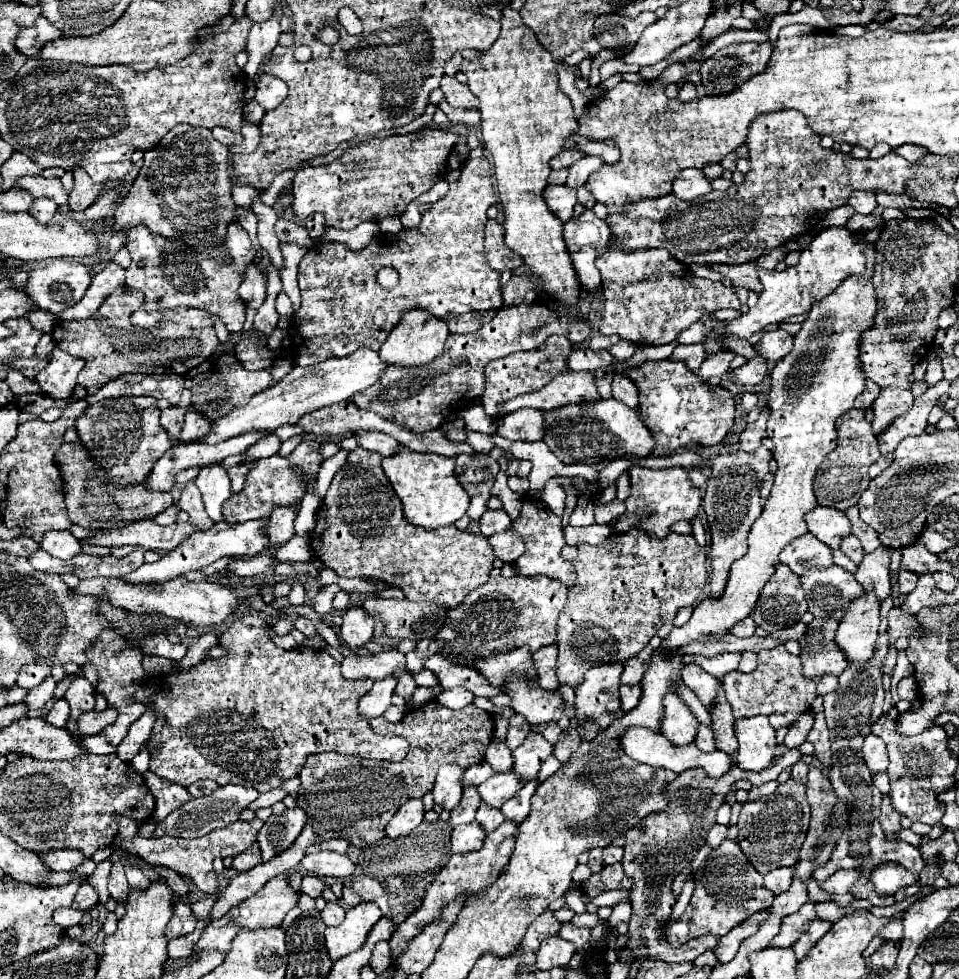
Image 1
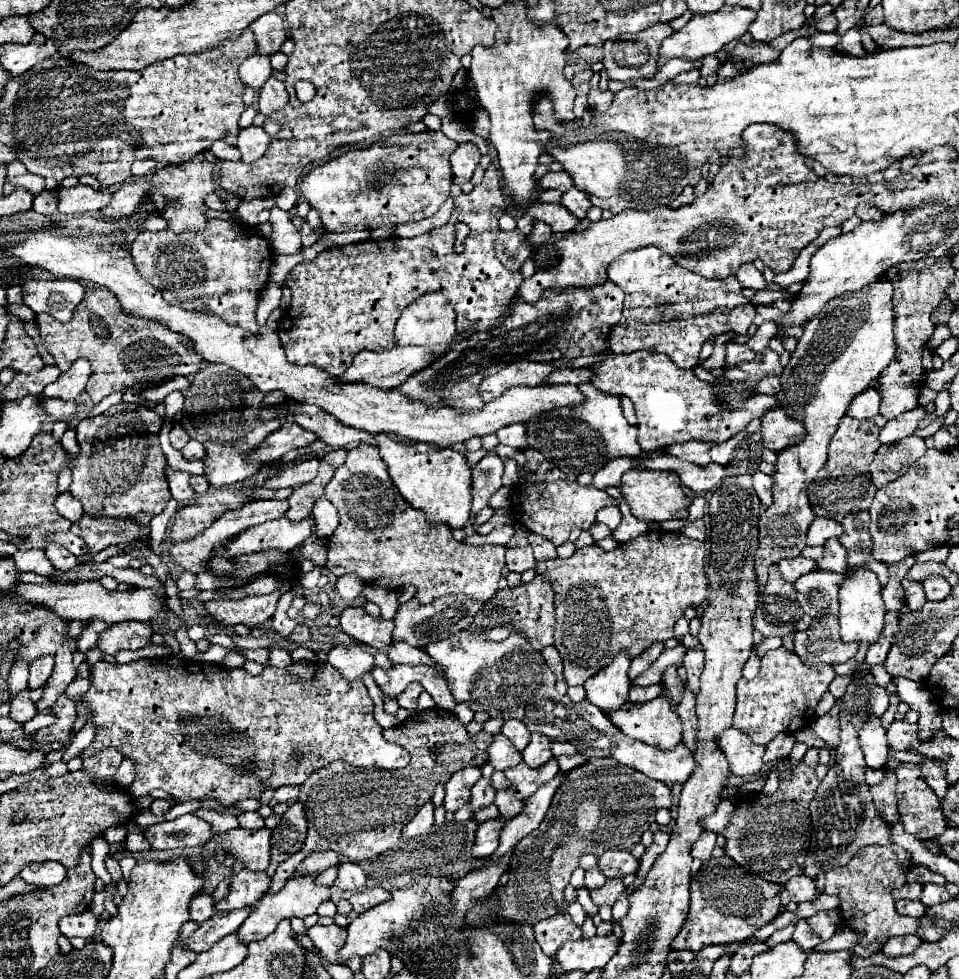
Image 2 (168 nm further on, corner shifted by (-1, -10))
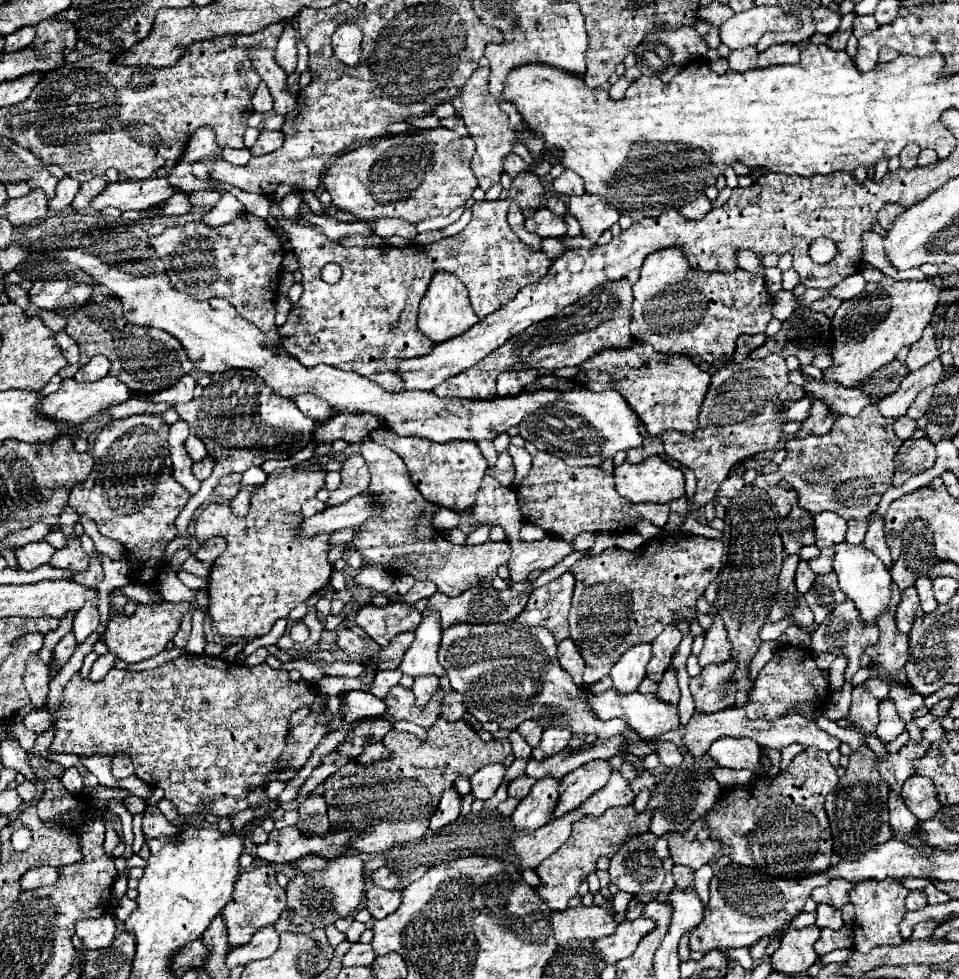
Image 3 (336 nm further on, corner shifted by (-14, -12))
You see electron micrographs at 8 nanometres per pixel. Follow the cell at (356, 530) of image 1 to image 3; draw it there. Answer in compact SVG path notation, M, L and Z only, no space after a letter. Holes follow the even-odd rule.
M366 440L360 446L360 454L364 456L372 474L368 492L376 492L376 496L380 496L380 504L384 504L384 512L376 512L372 520L366 520L360 524L360 528L354 528L350 548L362 556L362 568L382 564L384 568L412 576L414 580L430 580L438 586L438 592L446 596L460 596L472 586L490 588L492 580L498 576L498 566L508 562L510 544L488 540L478 546L456 546L448 542L444 534L432 524L438 506L426 502L416 490L404 460L374 440Z

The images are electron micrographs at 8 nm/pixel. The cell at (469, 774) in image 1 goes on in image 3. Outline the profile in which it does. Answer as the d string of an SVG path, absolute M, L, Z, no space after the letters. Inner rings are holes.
M542 778L536 780L530 794L518 804L516 812L512 814L514 832L534 832L542 824L546 824L552 806L558 800L558 780Z

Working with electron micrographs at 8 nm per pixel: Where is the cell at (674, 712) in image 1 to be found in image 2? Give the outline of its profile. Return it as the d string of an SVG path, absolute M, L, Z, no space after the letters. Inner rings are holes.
M665 694L643 704L627 702L619 710L609 710L607 716L633 740L665 750L681 744L681 722L677 712L671 710Z

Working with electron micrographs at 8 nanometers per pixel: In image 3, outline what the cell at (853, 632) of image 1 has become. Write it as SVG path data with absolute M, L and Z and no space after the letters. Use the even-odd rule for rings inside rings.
M838 544L834 556L834 572L838 574L838 586L840 590L856 604L864 624L876 624L878 616L890 608L890 598L892 598L892 580L888 568L878 560L870 550L866 550L862 544L852 546L852 544Z

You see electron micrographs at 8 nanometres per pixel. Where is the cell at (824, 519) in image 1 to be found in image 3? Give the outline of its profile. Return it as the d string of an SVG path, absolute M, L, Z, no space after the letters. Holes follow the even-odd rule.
M832 512L814 514L814 532L818 548L836 546L846 538L846 520Z

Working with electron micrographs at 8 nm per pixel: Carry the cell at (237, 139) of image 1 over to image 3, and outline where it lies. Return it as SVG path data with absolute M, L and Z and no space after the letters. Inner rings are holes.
M224 148L224 150L222 150L222 158L224 158L226 162L230 162L230 164L238 164L238 166L242 166L242 164L248 164L248 160L252 158L252 154L250 154L248 148L242 148L242 150Z

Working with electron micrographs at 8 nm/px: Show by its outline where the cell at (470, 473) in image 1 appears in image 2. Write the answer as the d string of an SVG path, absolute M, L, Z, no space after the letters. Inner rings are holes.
M489 452L473 468L473 478L471 478L473 480L473 508L471 508L473 514L485 508L491 494L495 494L503 486L501 476L503 476L503 460L495 452Z

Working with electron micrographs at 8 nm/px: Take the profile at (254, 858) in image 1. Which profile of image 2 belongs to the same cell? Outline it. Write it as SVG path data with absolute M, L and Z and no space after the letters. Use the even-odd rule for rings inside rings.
M245 868L231 876L227 898L219 900L215 908L219 912L231 912L237 908L253 908L269 888L271 888L271 878L265 872L253 872Z

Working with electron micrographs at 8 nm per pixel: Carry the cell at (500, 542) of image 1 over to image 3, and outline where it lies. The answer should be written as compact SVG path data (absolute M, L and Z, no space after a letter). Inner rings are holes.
M668 532L652 540L646 540L634 552L622 548L608 548L598 556L586 556L578 560L574 566L570 566L568 572L574 574L576 586L568 624L570 624L570 638L574 640L576 648L580 648L580 654L584 656L586 662L584 684L592 684L608 676L614 662L618 662L628 648L644 642L650 644L668 624L676 624L676 628L682 634L690 632L690 624L696 620L696 602L704 594L708 584L718 576L722 556L724 556L722 540L688 536L688 534L672 536L672 532Z

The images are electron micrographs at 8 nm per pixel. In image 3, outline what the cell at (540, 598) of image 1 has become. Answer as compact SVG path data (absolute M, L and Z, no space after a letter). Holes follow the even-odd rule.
M564 572L560 578L548 582L542 588L530 592L524 612L514 620L524 626L544 626L548 628L556 642L568 638L568 610L574 590L574 576Z

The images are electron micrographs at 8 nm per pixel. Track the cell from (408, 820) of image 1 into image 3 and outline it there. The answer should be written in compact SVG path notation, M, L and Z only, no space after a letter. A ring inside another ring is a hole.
M454 788L444 790L440 806L430 820L430 830L440 830L440 828L448 826L450 822L454 822L460 816L460 800L462 800L462 796Z

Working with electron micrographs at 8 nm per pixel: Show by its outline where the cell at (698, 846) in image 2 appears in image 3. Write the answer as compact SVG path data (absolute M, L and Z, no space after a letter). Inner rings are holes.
M680 834L670 836L670 852L674 858L674 864L688 864L690 868L698 870L700 866L708 864L716 852L722 848L720 840L708 838L708 840L692 840L692 842L684 842Z

